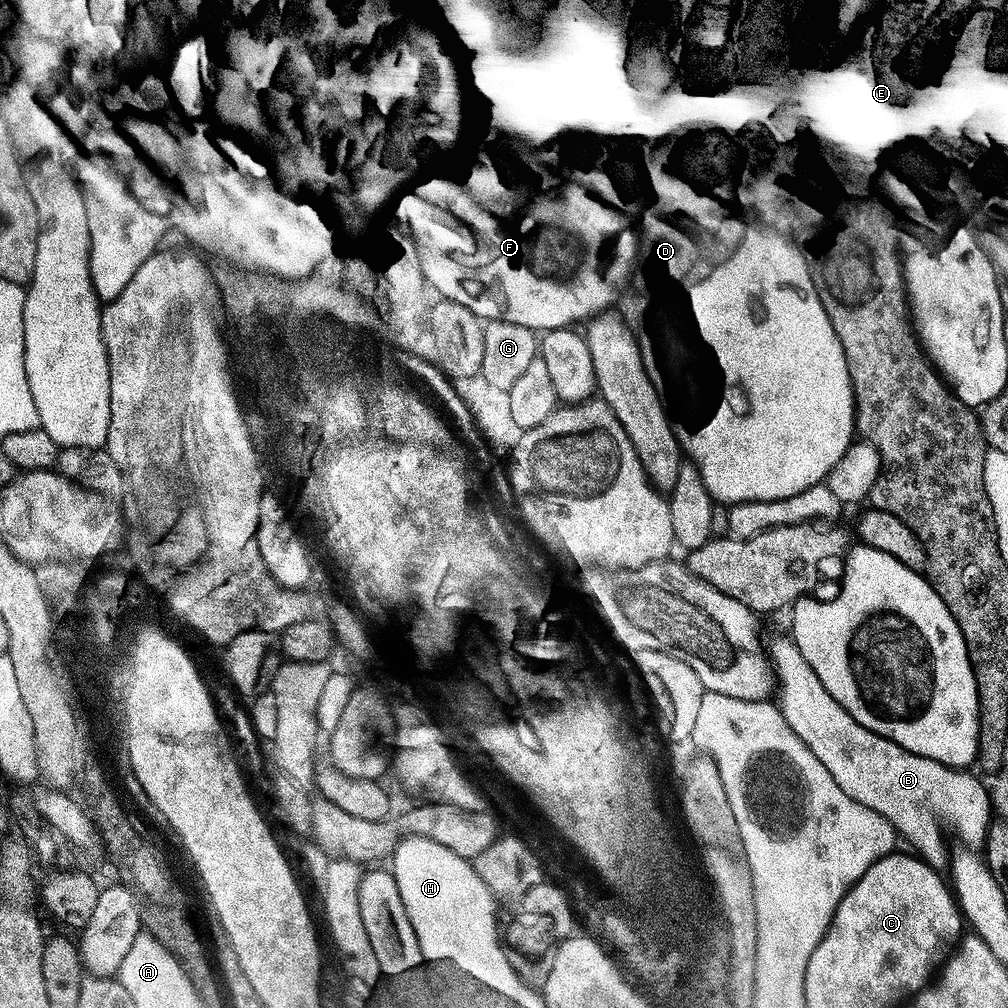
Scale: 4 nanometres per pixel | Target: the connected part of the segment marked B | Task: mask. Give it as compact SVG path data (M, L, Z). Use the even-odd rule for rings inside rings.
M777 635L775 639L772 645L767 645L766 652L774 669L778 696L780 692L779 719L785 720L790 730L802 738L810 754L826 766L830 778L842 786L846 795L886 818L903 839L912 843L924 863L937 870L943 869L950 857L940 837L940 820L945 820L964 839L961 841L965 845L985 843L989 825L994 820L994 809L989 789L986 784L984 788L975 771L951 768L942 762L922 758L874 734L874 730L866 730L866 726L859 724L828 693L826 686L822 686L818 674L814 674L810 662L802 658L796 643L787 635Z

